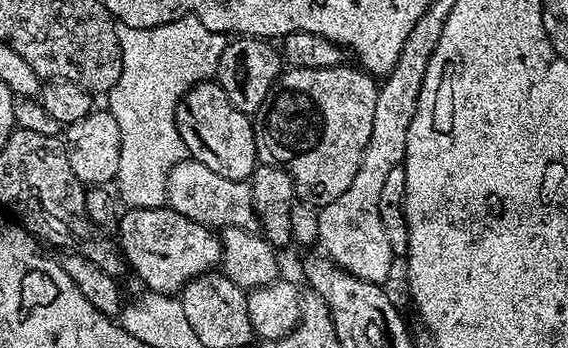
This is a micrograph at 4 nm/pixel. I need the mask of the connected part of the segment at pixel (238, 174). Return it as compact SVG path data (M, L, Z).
M217 80L201 81L191 87L182 98L176 115L180 139L184 139L187 154L204 167L224 175L224 179L249 181L252 171L260 163L256 151L256 135L251 114L232 107L232 99L218 85Z

